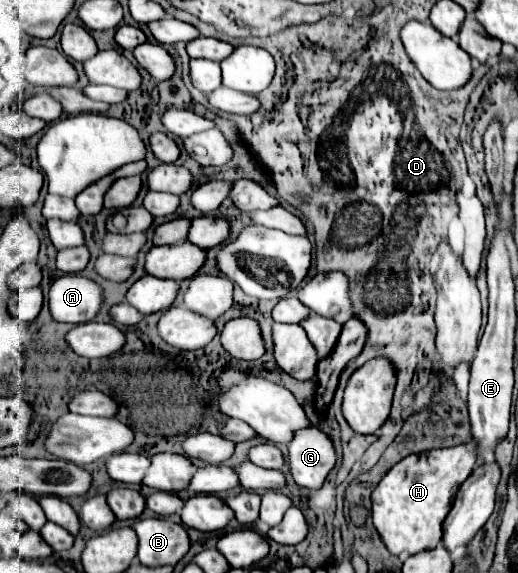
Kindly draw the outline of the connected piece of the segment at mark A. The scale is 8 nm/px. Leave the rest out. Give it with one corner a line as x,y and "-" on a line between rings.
64,275
52,283
48,303
56,321
86,323
92,321
100,309
102,289
82,275

